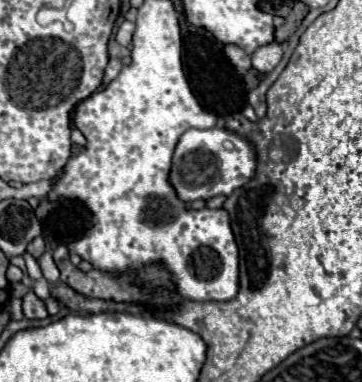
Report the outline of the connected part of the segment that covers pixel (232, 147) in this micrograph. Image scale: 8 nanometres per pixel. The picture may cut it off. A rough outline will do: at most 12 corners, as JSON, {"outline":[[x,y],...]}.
{"outline":[[188,129],[170,181],[182,201],[230,195],[256,171],[252,141]]}

